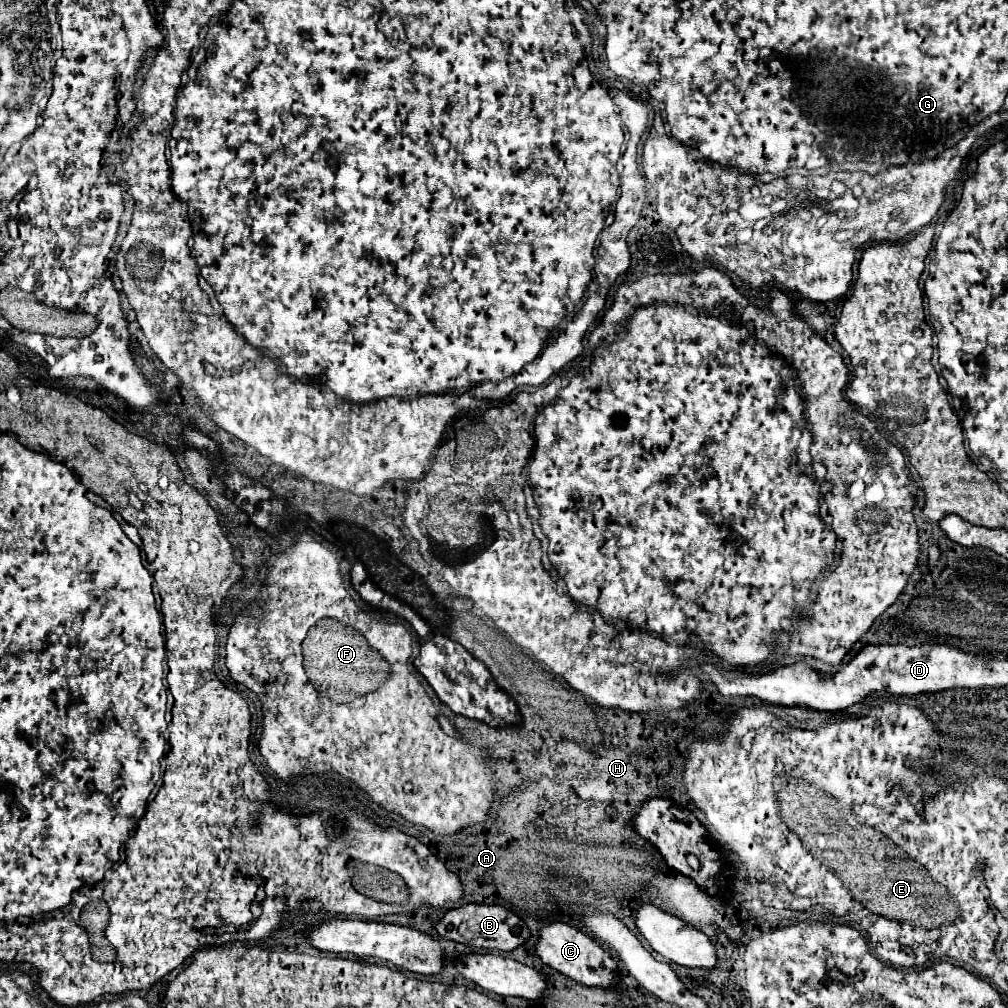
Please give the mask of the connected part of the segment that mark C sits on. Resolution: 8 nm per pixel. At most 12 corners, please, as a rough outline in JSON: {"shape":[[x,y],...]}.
{"shape":[[563,921],[539,929],[545,965],[583,985],[611,987],[615,961]]}

